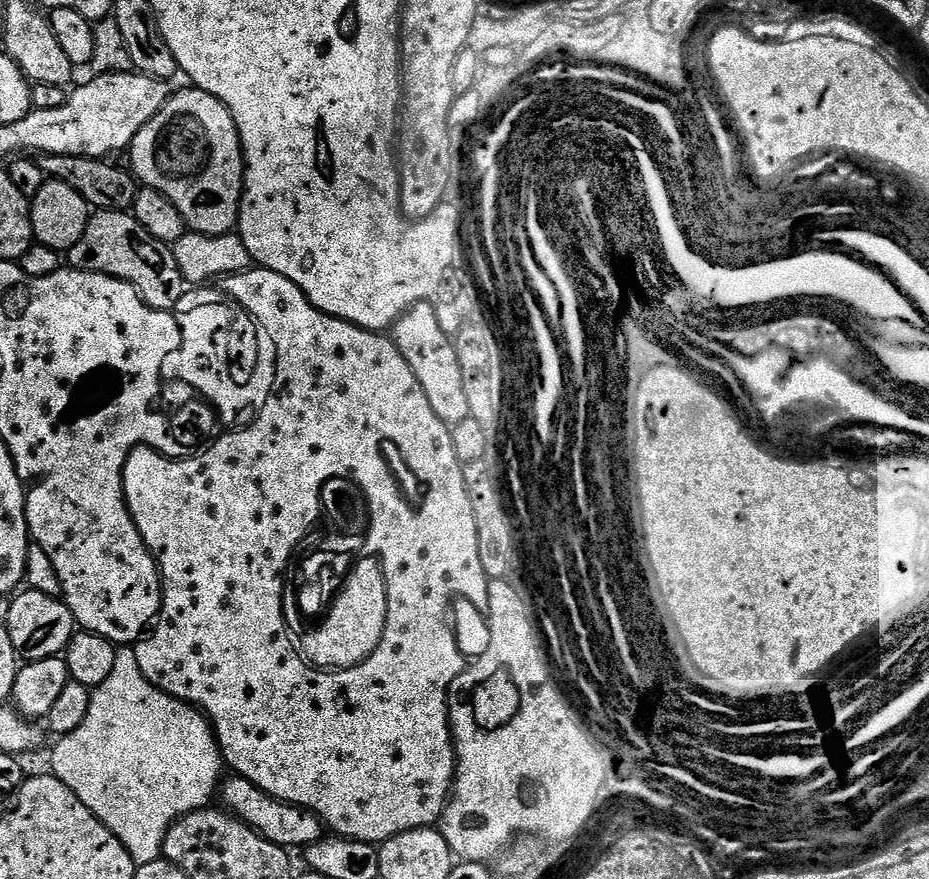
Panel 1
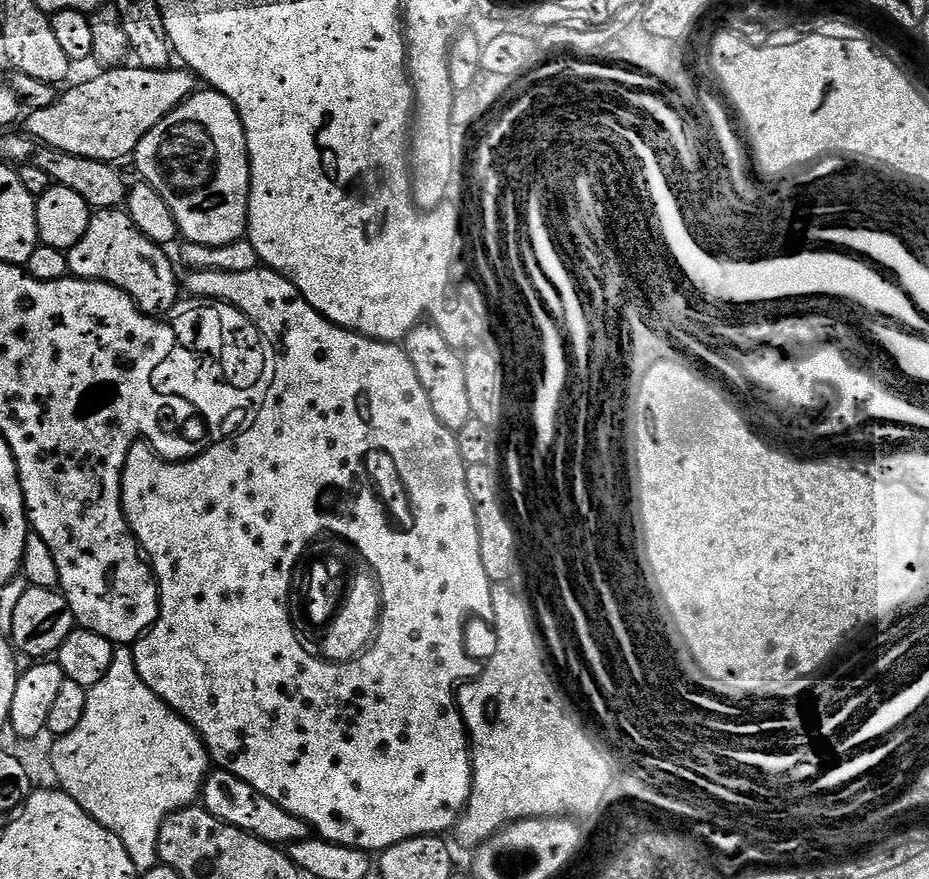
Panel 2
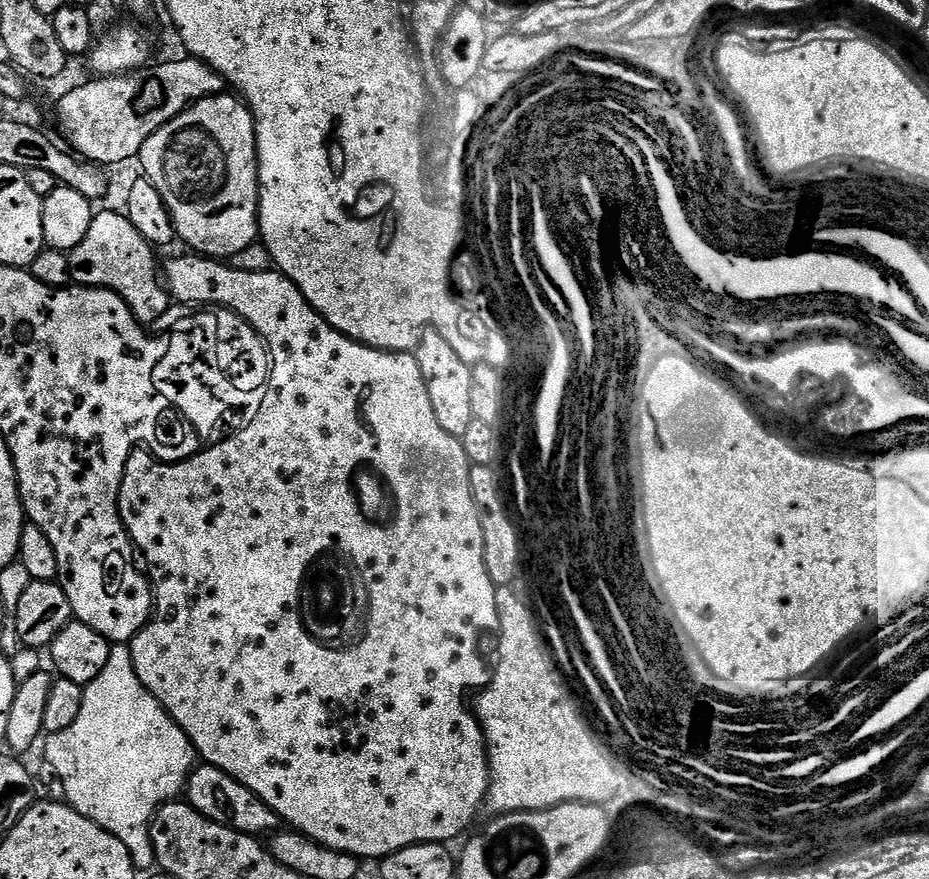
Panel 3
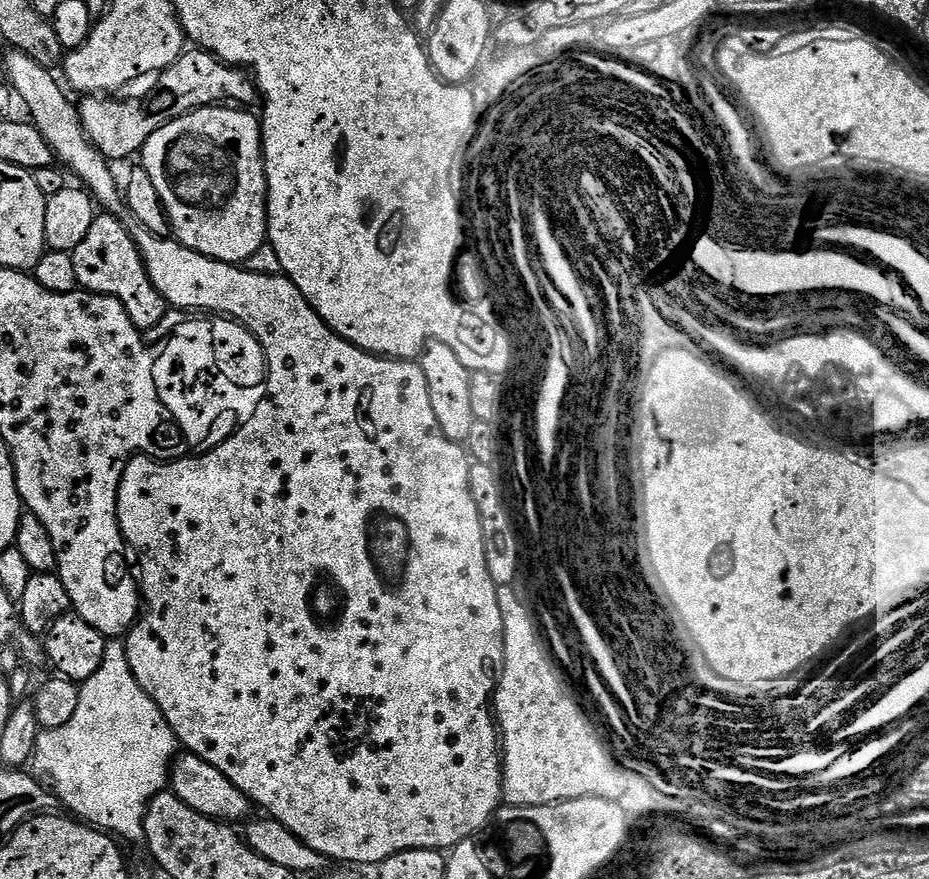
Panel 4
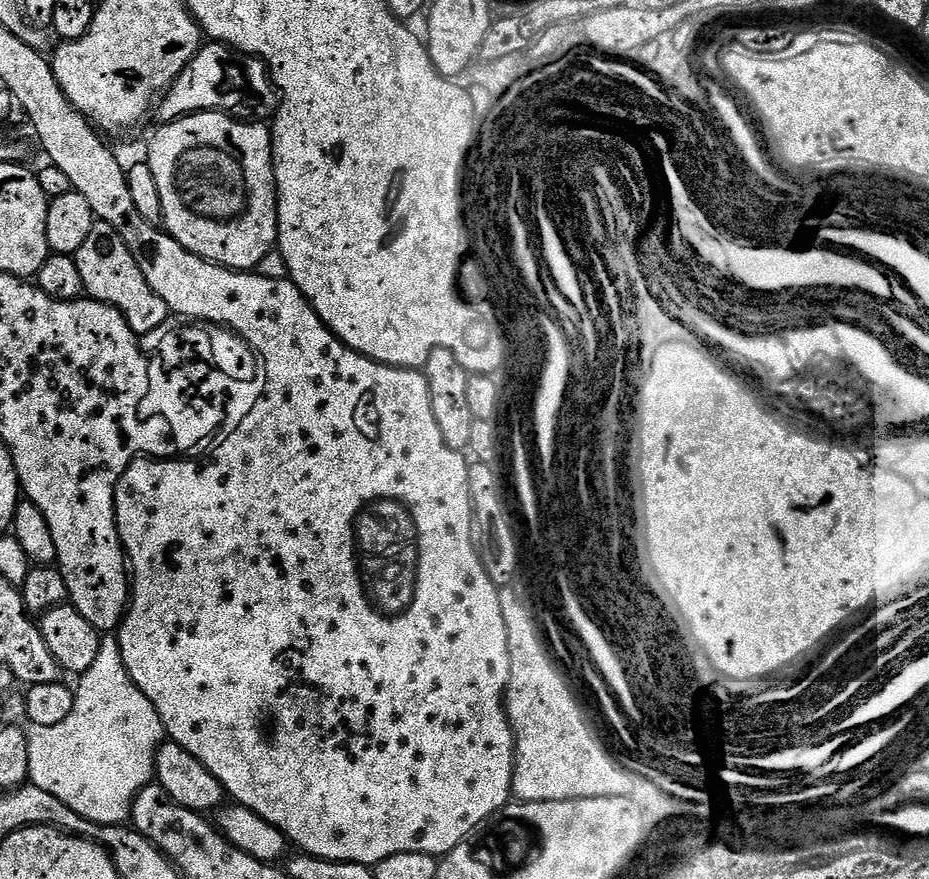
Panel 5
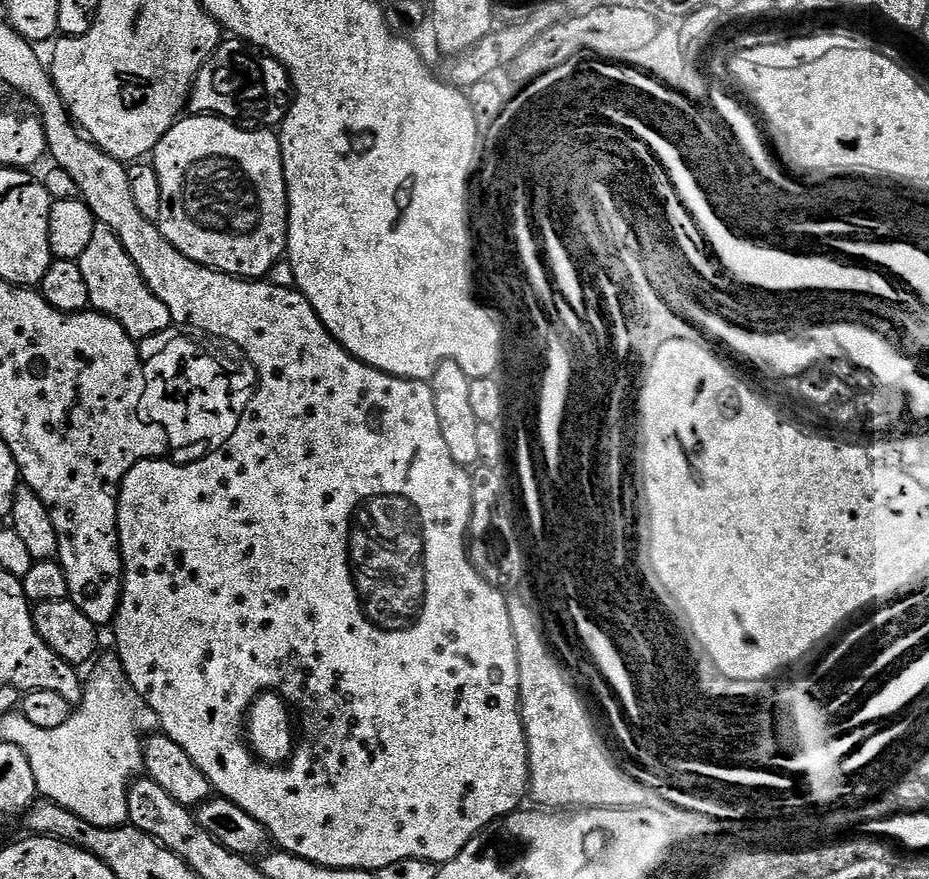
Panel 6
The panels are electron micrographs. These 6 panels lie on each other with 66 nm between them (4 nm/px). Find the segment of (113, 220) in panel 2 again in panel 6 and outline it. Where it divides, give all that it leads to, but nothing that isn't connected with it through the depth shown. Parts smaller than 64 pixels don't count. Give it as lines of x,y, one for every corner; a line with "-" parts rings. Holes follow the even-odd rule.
97,223
90,246
86,246
86,254
80,256
78,263
90,289
91,307
117,320
133,340
139,342
173,327
170,310
166,310
165,304
152,293
150,286
146,286
138,266
134,266
130,254
126,254
126,246
122,246
118,234
114,234
110,226

